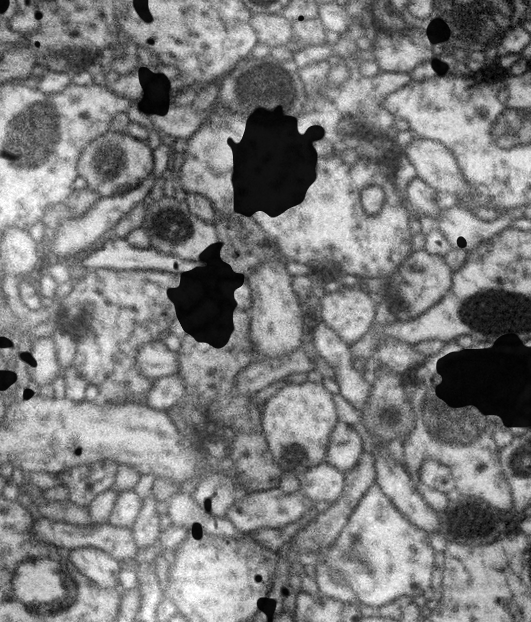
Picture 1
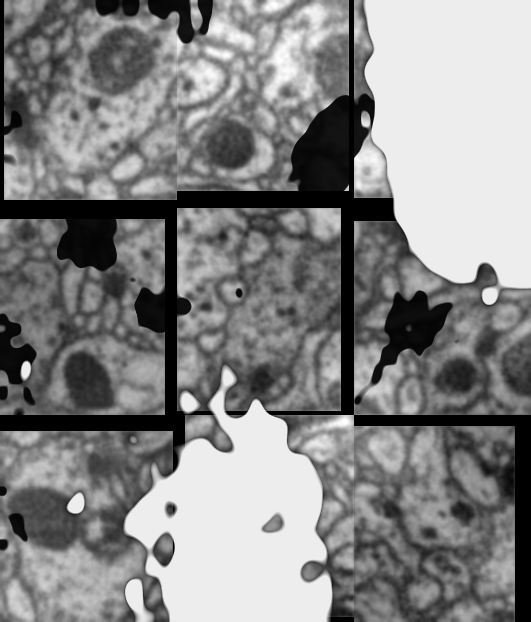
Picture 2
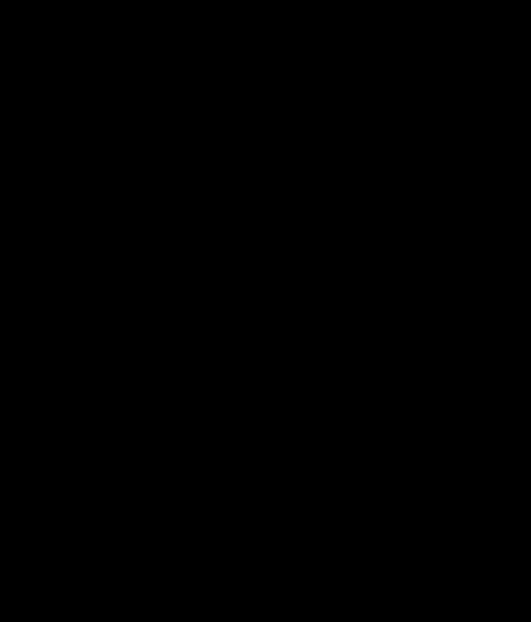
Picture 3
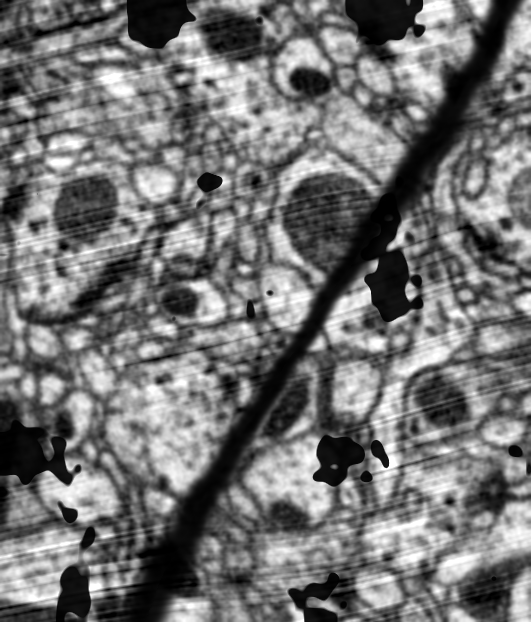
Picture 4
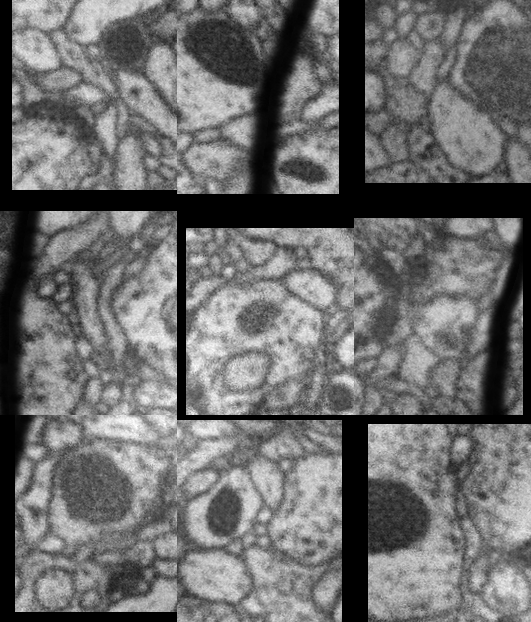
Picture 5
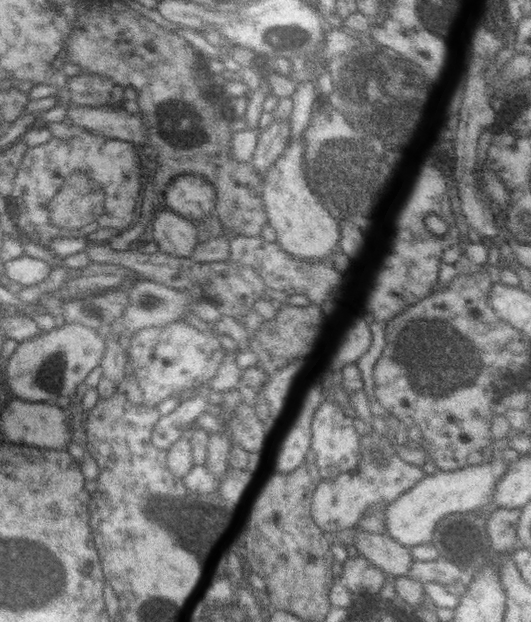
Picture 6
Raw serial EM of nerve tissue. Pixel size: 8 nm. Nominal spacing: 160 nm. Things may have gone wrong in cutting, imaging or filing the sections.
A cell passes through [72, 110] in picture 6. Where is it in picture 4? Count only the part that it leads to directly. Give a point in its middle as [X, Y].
[156, 183]

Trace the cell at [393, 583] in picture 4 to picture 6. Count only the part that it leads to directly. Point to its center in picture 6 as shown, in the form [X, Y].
[380, 550]

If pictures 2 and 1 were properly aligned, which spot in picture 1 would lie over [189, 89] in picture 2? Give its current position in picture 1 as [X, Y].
[115, 171]

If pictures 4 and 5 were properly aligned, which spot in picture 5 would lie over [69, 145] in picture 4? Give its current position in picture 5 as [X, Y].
[248, 253]

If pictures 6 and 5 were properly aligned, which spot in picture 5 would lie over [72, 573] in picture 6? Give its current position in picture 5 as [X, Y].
[422, 512]

